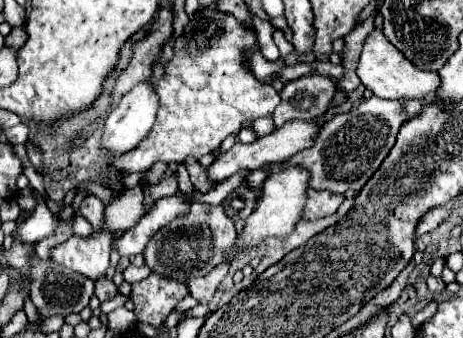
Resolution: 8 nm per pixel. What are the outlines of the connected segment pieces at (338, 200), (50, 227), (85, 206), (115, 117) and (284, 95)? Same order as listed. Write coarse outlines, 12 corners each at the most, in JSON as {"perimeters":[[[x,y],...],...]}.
{"perimeters":[[[309,190],[301,218],[333,216],[343,194]],[[39,192],[37,208],[13,234],[15,242],[37,246],[53,236],[61,220]],[[85,196],[79,212],[91,222],[101,224],[103,202]],[[133,88],[109,114],[101,138],[107,156],[129,152],[151,130],[157,94]],[[309,74],[281,90],[275,126],[327,112],[335,82]]]}

